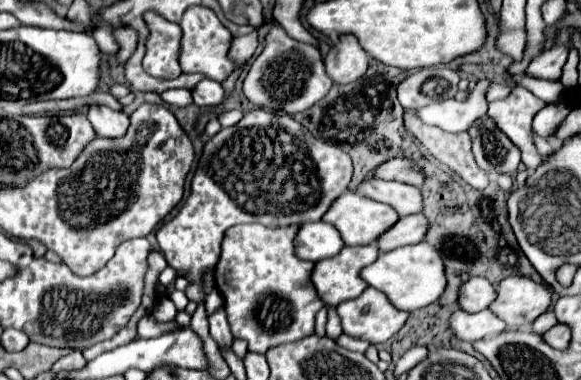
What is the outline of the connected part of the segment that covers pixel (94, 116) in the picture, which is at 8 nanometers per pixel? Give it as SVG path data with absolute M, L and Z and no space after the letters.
M91 105L87 111L95 133L99 137L121 137L129 127L129 117L123 111L113 111L107 105Z

